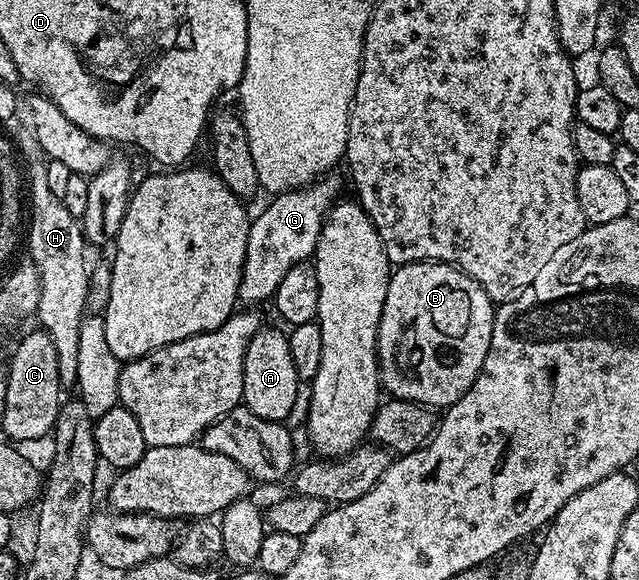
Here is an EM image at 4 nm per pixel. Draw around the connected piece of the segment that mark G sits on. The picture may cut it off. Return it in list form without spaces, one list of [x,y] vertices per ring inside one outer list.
[[[321,177],[307,187],[300,187],[296,191],[284,191],[281,195],[275,196],[264,207],[260,216],[253,218],[248,224],[248,240],[246,241],[246,257],[242,269],[242,281],[238,285],[238,300],[245,308],[252,309],[256,303],[264,303],[275,296],[278,285],[282,285],[282,277],[286,272],[294,269],[294,265],[311,260],[316,254],[318,237],[322,233],[324,218],[333,203],[341,198],[340,183],[333,177]]]

